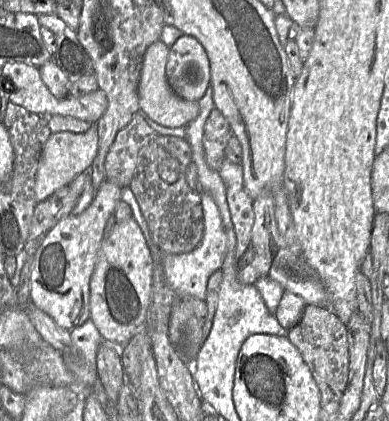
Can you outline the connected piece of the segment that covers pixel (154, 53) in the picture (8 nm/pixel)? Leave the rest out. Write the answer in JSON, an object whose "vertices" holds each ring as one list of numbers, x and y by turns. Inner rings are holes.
{"vertices":[[161,40,147,48,138,86,139,106,153,121,164,127,185,127,198,116,199,103,184,100,171,90,166,78,169,50,170,48]]}

